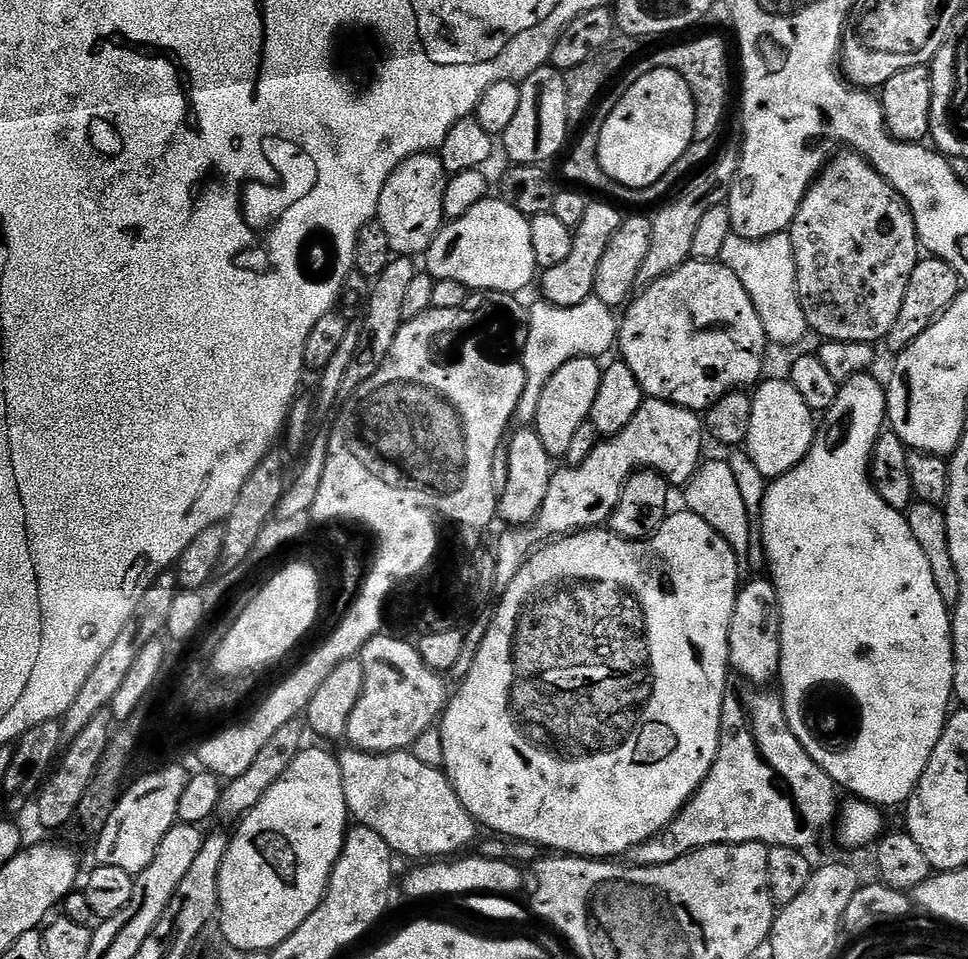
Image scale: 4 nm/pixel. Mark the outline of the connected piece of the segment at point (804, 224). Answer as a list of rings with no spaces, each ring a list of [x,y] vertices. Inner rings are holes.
[[[841,150],[829,159],[820,175],[808,187],[808,193],[802,198],[802,206],[798,206],[798,214],[794,214],[794,222],[790,229],[793,242],[794,262],[796,263],[796,288],[800,292],[802,314],[806,314],[809,329],[821,337],[823,341],[838,343],[866,343],[875,345],[876,340],[883,341],[890,334],[890,326],[898,318],[898,310],[902,310],[902,298],[906,298],[906,286],[910,286],[910,274],[914,274],[914,266],[922,258],[920,239],[916,233],[916,220],[908,208],[908,201],[898,194],[882,178],[876,167],[859,152]]]

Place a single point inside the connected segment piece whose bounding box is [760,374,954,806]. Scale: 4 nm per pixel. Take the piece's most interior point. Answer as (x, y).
(858, 602)

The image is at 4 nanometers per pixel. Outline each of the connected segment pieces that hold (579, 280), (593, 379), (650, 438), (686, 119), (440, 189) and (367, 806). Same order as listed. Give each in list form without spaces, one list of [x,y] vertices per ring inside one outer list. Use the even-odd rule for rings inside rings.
[[[589,203],[582,222],[574,229],[574,246],[570,250],[570,258],[566,258],[566,262],[561,262],[558,266],[543,269],[538,285],[540,284],[541,290],[544,291],[543,299],[547,303],[559,308],[569,308],[586,302],[592,296],[598,262],[602,254],[606,254],[606,246],[610,246],[610,238],[614,238],[622,219],[622,212],[616,209],[619,207],[615,203],[604,203],[608,204]]]
[[[591,356],[574,358],[546,382],[542,390],[542,398],[538,398],[538,414],[534,431],[542,442],[542,446],[548,451],[549,457],[564,456],[572,448],[576,435],[589,423],[588,415],[594,410],[594,398],[598,398],[598,386],[600,385],[601,365]]]
[[[645,399],[638,414],[630,418],[626,430],[614,437],[601,439],[600,445],[581,464],[573,468],[557,467],[536,515],[517,527],[520,528],[517,532],[504,532],[497,538],[494,549],[496,576],[492,579],[491,591],[502,594],[507,590],[537,546],[562,536],[571,536],[574,532],[587,532],[590,528],[607,525],[614,506],[618,506],[622,486],[639,468],[661,472],[672,486],[688,484],[701,466],[704,440],[705,425],[697,413],[665,400]]]
[[[653,68],[631,82],[602,126],[598,158],[614,182],[648,190],[687,154],[698,132],[696,103],[682,74],[669,68]]]
[[[423,152],[406,158],[390,174],[378,198],[375,219],[380,221],[382,230],[390,238],[390,246],[396,256],[420,258],[428,251],[434,238],[446,223],[444,199],[450,174],[442,166],[439,155]]]
[[[351,746],[345,749],[338,756],[342,790],[346,794],[349,817],[359,827],[374,830],[374,834],[378,834],[378,838],[382,838],[397,857],[424,855],[424,858],[448,858],[467,849],[464,847],[475,838],[478,825],[466,806],[462,806],[454,786],[441,769],[422,766],[422,762],[418,762],[418,758],[414,758],[408,750],[370,754]]]

